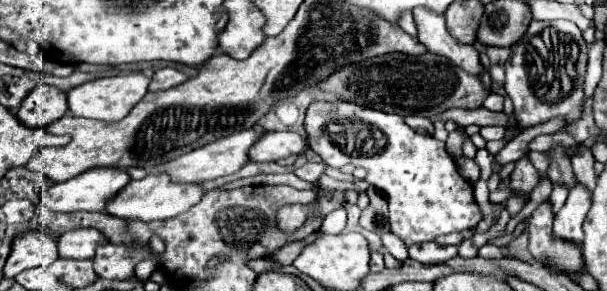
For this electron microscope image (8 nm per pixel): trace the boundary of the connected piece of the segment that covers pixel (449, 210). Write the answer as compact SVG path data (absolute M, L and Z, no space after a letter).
M312 102L306 110L304 128L310 148L328 166L342 168L344 164L354 164L368 170L366 182L386 196L390 230L406 246L474 228L482 220L474 202L474 188L458 174L444 142L414 132L404 124L402 116L356 106L356 102Z

